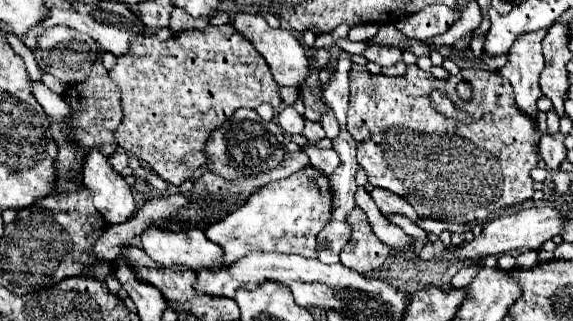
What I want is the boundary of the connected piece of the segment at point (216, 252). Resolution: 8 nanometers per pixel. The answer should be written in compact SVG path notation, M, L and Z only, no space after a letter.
M151 227L149 231L143 231L141 243L143 251L163 267L185 265L193 271L225 267L225 263L221 263L221 247L209 241L199 229L189 233L171 233Z

